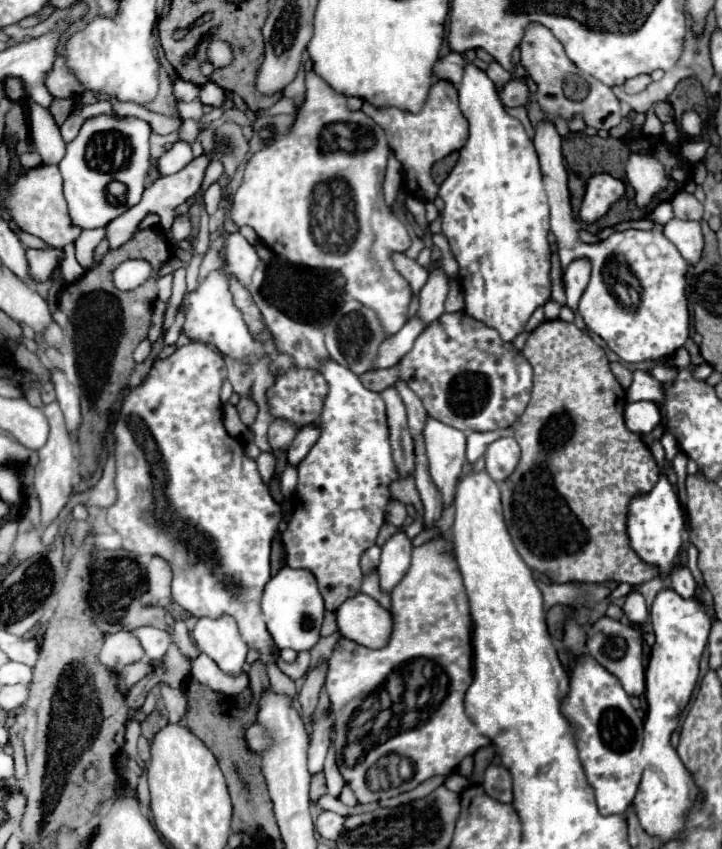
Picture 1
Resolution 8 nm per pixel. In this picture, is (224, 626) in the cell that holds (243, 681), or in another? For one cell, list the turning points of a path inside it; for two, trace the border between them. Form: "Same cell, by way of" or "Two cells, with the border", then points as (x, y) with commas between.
Two cells, with the border (200, 652), (209, 655), (217, 663), (219, 669), (227, 675), (238, 677), (246, 671)

